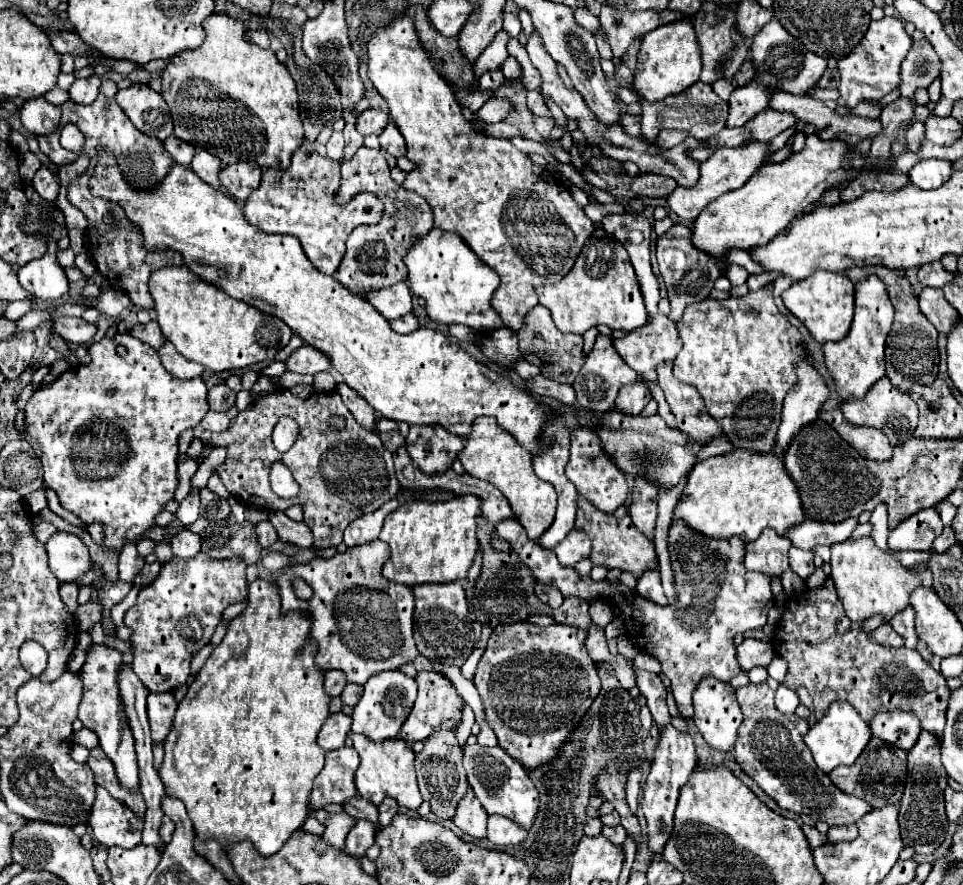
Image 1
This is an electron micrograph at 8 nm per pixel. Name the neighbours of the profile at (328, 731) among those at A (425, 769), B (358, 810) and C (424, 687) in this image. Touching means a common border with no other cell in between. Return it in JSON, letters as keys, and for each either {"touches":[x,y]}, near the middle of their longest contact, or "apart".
{"A":"apart","B":"apart","C":"apart"}

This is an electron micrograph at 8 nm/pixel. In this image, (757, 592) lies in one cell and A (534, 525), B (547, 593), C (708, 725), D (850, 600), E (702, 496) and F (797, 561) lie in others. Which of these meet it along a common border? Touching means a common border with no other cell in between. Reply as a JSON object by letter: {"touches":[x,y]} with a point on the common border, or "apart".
{"A":{"touches":[525,530]},"B":{"touches":[554,584]},"C":{"touches":[697,684]},"D":"apart","E":{"touches":[705,536]},"F":"apart"}

